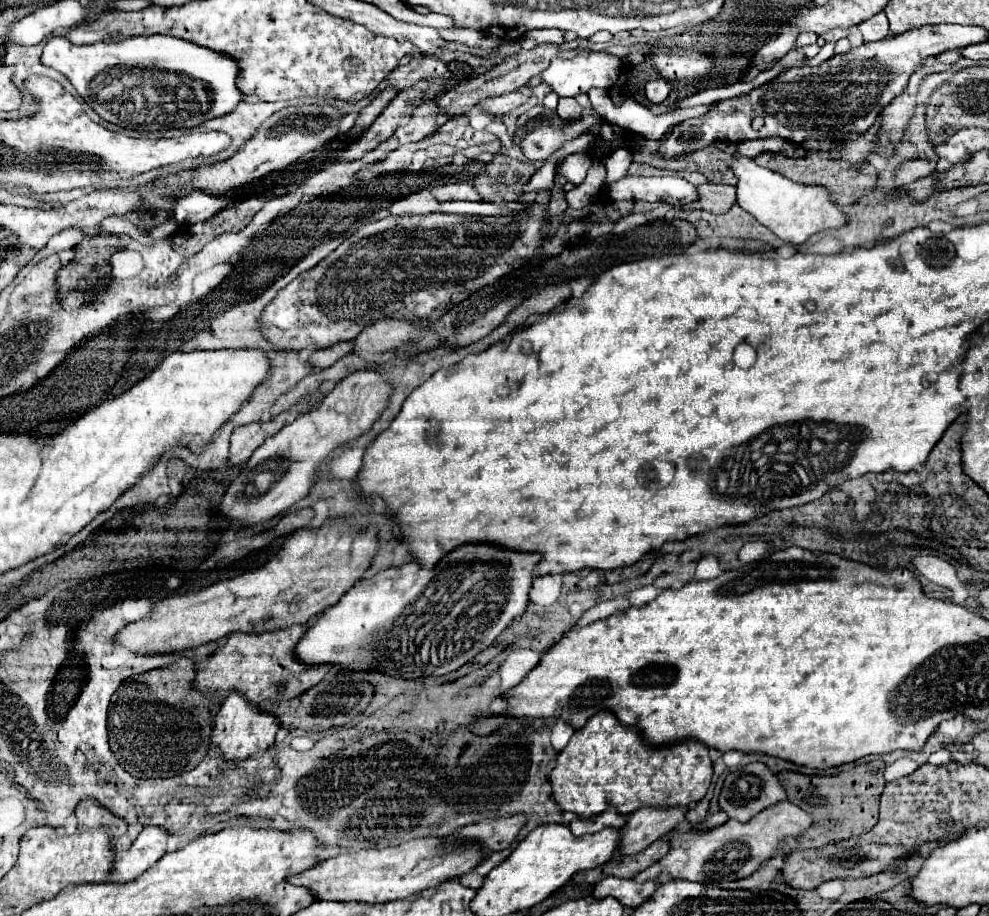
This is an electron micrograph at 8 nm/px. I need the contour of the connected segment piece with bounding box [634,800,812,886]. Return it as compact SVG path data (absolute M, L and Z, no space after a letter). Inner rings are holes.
M780 802L772 808L766 808L750 822L742 824L738 820L728 820L726 824L712 830L690 830L690 832L670 832L668 854L650 866L646 872L638 874L634 880L654 880L654 882L670 882L670 880L690 880L708 886L718 886L722 882L734 882L738 878L746 878L758 870L760 862L768 860L778 844L786 836L798 836L806 828L810 828L812 820L802 808L792 802Z

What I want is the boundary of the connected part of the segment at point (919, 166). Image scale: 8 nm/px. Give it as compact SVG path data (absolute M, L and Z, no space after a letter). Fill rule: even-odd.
M926 160L904 162L896 172L896 184L900 187L929 176L935 170L936 164Z

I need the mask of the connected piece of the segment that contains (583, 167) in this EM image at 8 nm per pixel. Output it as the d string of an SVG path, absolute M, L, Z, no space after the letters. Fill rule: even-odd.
M570 154L566 160L560 162L558 172L566 178L566 182L572 182L578 186L586 178L590 164L592 164L592 160L586 154Z

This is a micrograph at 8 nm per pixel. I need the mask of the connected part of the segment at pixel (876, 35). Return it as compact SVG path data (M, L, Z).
M884 12L872 16L870 20L864 20L856 28L862 32L864 42L876 42L876 40L882 40L882 38L886 38L890 34L888 20L886 20L886 14Z

